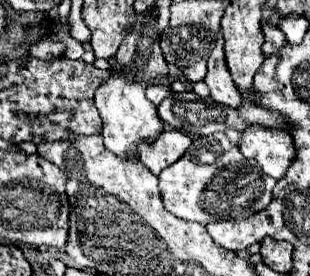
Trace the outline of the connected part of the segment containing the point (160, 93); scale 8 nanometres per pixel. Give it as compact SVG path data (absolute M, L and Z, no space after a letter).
M155 85L155 87L149 87L149 89L147 89L147 99L149 99L151 103L155 103L155 105L159 105L163 99L167 99L167 97L171 97L171 95L175 95L175 93L171 91L171 85Z

